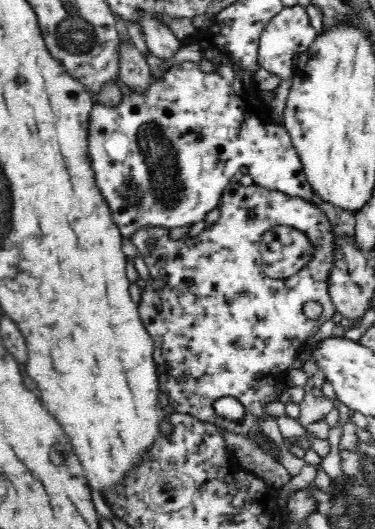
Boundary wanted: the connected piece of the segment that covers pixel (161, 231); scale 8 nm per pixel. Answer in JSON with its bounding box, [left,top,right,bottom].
[131,180,337,461]

